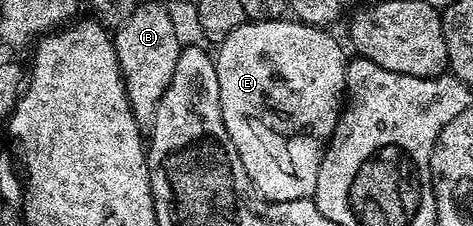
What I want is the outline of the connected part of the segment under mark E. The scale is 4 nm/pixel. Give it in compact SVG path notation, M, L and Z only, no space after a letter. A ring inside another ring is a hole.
M294 18L250 20L236 26L236 30L217 45L214 69L228 138L232 138L232 146L236 146L236 154L240 154L240 162L244 162L254 191L271 202L313 197L322 155L344 107L348 56L326 32L329 31Z

